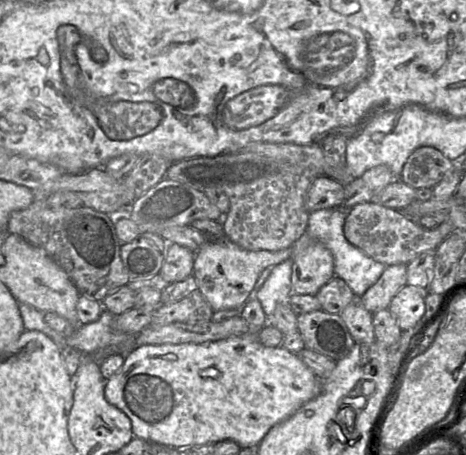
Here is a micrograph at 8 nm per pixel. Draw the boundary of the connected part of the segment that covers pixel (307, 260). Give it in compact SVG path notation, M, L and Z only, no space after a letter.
M307 231L293 243L291 250L293 293L315 296L322 286L335 277L331 251L309 236Z

